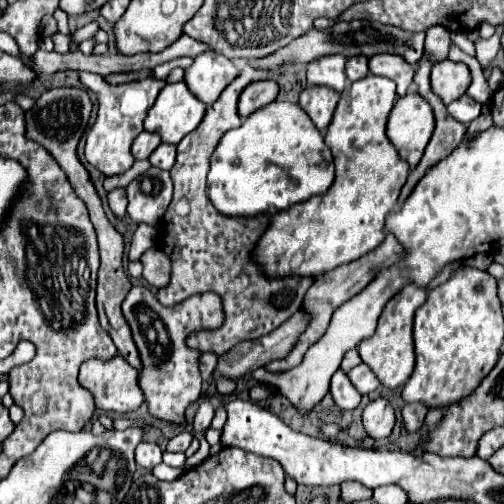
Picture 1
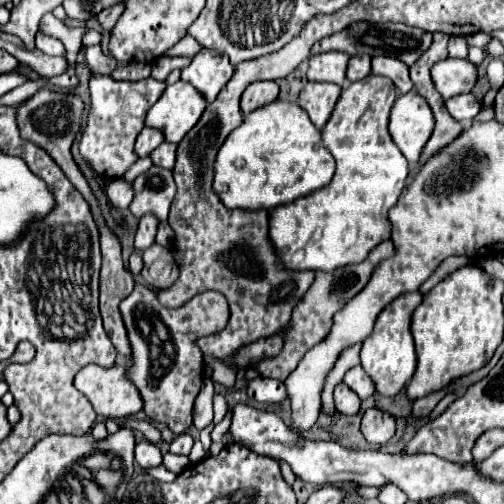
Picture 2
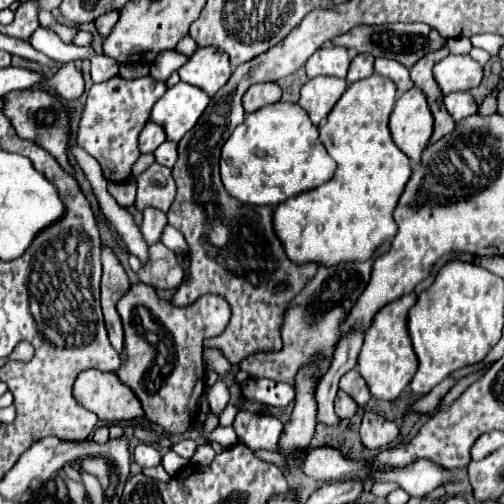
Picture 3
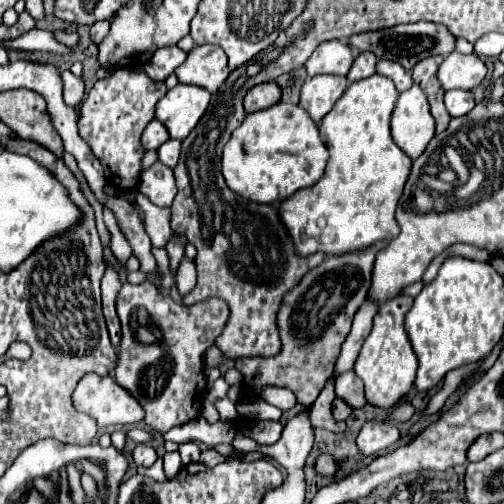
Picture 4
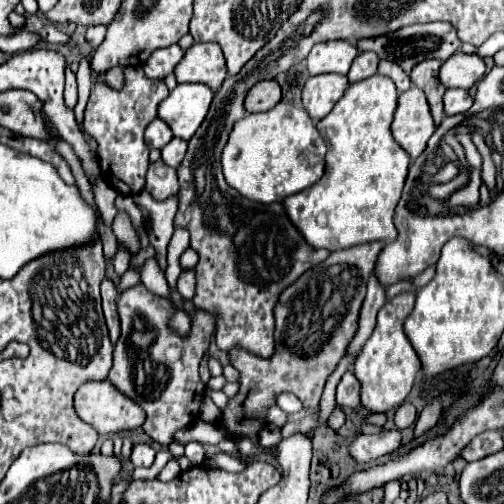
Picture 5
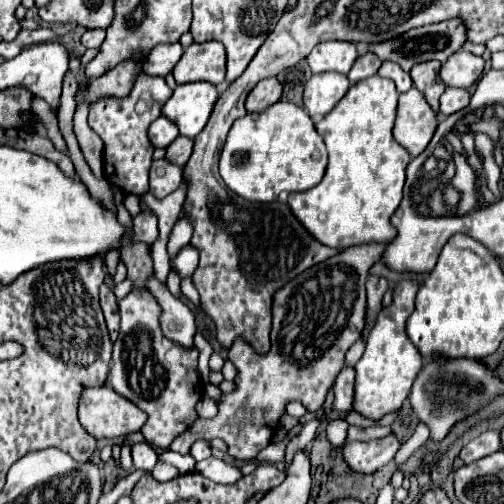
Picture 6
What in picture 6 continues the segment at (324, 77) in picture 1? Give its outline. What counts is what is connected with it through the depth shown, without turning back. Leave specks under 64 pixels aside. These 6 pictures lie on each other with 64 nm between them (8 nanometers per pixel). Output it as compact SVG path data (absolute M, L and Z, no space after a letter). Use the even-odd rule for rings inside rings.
M322 42L322 44L318 44L310 52L308 64L310 64L314 74L318 74L318 72L348 74L348 70L356 62L356 58L358 58L356 44L348 44L348 42Z

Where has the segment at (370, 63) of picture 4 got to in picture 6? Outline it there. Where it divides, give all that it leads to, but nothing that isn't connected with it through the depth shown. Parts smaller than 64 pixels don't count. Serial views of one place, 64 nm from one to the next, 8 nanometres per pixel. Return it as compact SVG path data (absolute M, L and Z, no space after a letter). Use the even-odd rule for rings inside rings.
M368 52L368 54L360 56L360 58L356 60L356 64L352 66L352 70L348 72L350 82L352 82L352 84L356 84L356 82L360 82L360 80L364 80L364 78L374 76L374 74L378 72L380 64L382 64L382 60L380 60L376 54L372 54L372 52Z

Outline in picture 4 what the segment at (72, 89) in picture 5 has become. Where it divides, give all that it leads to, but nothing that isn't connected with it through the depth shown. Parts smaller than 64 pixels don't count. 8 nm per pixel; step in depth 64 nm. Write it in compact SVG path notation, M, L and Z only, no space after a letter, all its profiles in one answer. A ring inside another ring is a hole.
M69 69L61 73L63 79L63 99L68 106L78 106L85 93L85 84L82 79L75 76Z

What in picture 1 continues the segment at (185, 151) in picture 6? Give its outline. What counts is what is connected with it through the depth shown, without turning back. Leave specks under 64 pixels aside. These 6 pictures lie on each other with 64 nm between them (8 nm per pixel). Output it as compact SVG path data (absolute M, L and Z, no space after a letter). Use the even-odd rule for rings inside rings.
M160 144L152 154L150 154L150 162L156 168L162 170L170 170L174 166L176 160L176 146L174 144Z

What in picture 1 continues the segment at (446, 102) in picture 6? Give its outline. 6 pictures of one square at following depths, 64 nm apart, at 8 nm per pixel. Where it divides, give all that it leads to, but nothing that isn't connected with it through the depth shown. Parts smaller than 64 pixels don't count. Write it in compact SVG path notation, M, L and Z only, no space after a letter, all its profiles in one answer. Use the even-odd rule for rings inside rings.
M464 94L462 98L454 100L448 104L448 112L462 124L470 124L474 118L480 116L482 112L482 104L478 104L474 98L470 98L468 94Z

